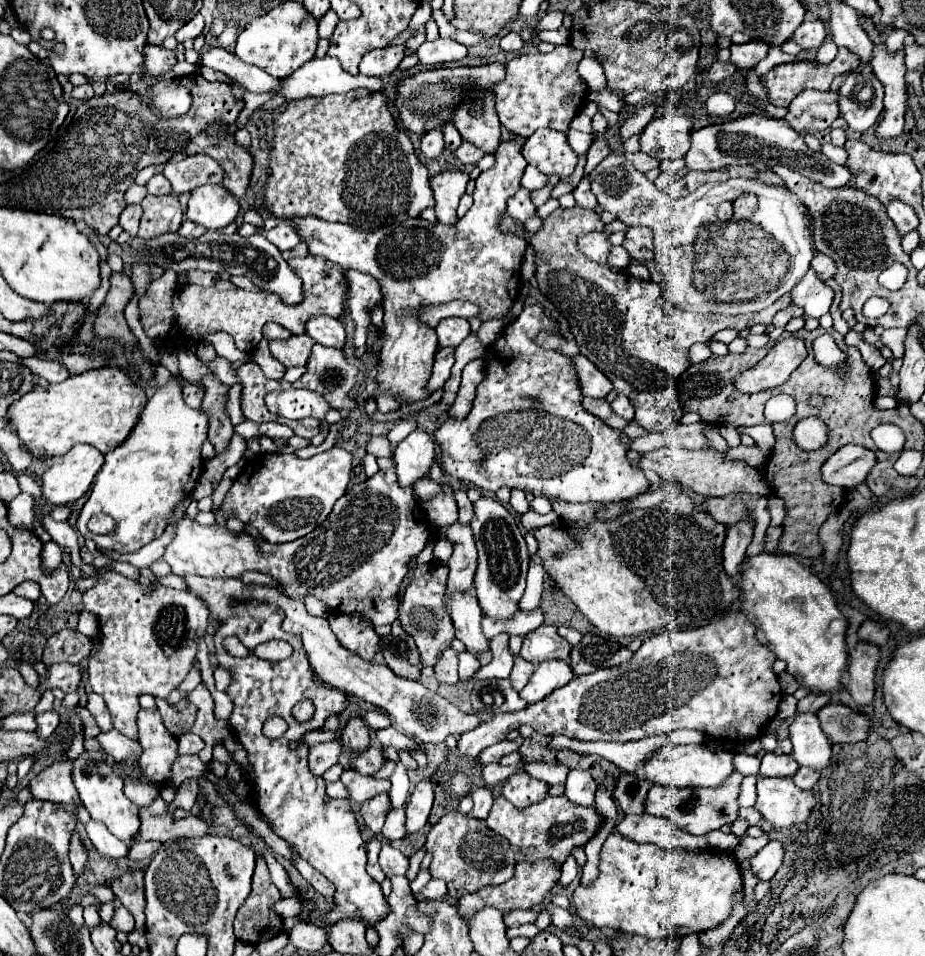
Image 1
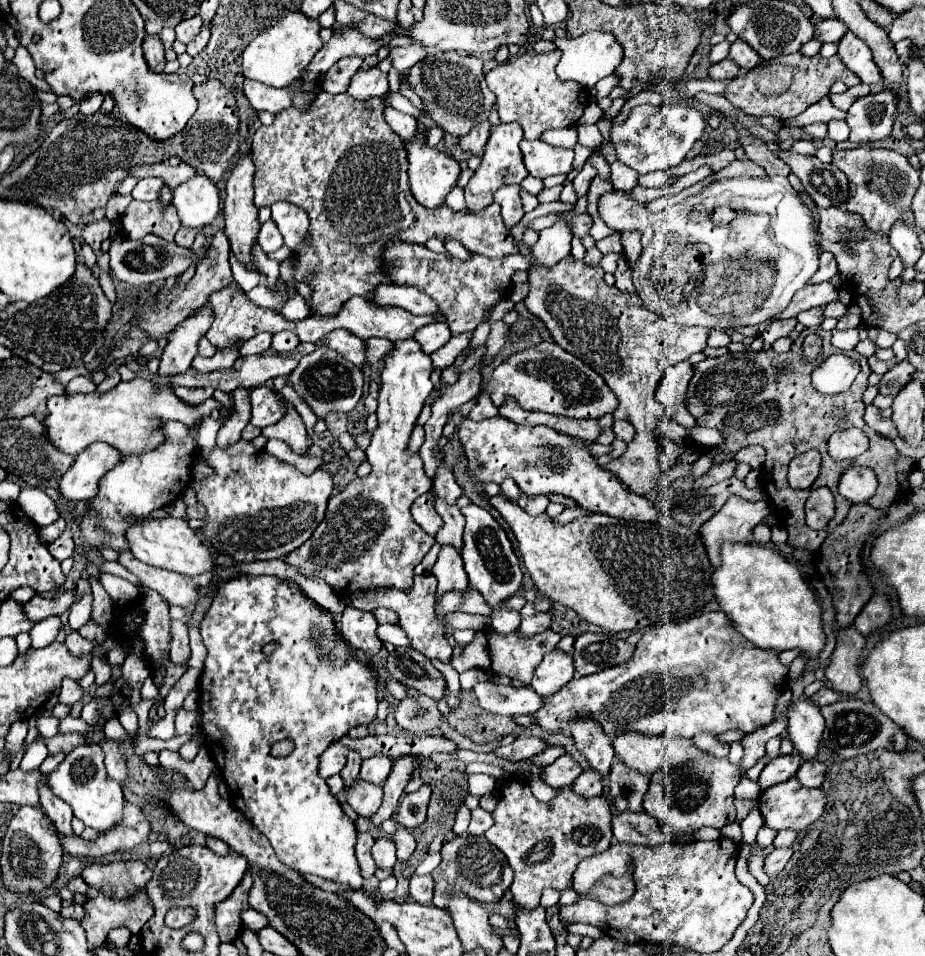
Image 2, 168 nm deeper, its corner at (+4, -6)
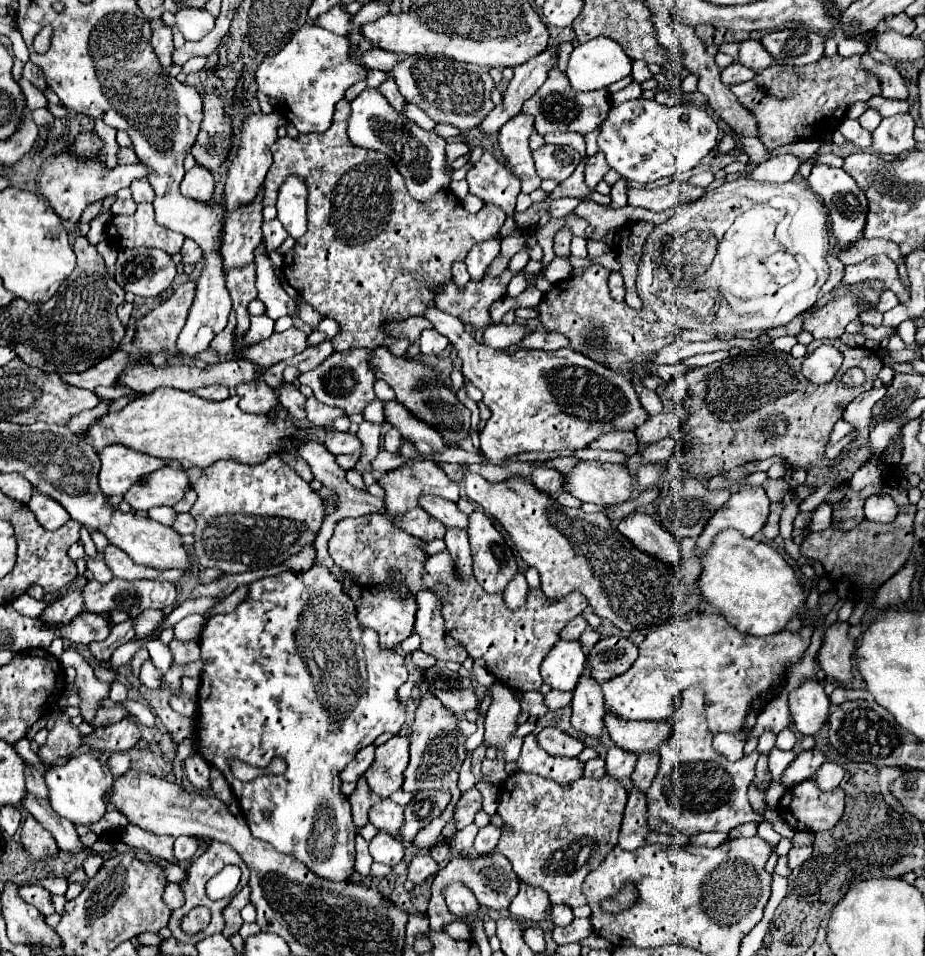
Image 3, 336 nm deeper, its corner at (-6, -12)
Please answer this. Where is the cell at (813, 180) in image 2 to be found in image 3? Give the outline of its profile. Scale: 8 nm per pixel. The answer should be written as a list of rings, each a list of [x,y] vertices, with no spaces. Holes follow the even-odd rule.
[[[815,164],[807,182],[813,188],[813,192],[819,194],[823,198],[825,206],[829,208],[831,230],[837,238],[837,244],[841,248],[853,246],[863,236],[863,226],[865,226],[865,220],[867,220],[867,210],[869,210],[863,190],[855,184],[855,180],[843,168],[831,168],[831,166],[825,166],[825,164]]]

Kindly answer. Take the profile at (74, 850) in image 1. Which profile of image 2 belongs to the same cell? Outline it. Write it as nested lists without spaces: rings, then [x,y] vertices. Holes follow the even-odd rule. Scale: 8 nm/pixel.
[[[43,774],[43,786],[41,786],[41,808],[57,824],[57,828],[59,828],[59,832],[63,836],[73,836],[73,828],[71,828],[73,810],[71,810],[71,806],[67,802],[63,802],[61,798],[57,798],[51,792],[51,788],[45,782],[45,774]]]

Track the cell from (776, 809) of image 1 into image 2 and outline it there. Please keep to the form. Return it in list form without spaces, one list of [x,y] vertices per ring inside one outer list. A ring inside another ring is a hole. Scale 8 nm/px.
[[[795,778],[775,784],[759,796],[765,826],[773,830],[791,828],[801,832],[823,814],[825,804],[827,796],[821,788],[805,788]]]

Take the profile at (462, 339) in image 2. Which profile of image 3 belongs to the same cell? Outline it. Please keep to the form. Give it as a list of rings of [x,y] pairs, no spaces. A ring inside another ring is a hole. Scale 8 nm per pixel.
[[[503,322],[491,324],[483,332],[483,342],[491,348],[503,350],[503,348],[509,348],[513,344],[519,344],[523,340],[523,336],[527,336],[529,332],[531,332],[531,328],[527,324],[517,324],[517,322],[509,324],[509,326]]]

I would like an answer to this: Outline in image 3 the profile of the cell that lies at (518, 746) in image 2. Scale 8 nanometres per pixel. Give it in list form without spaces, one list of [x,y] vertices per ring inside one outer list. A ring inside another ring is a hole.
[[[543,728],[537,734],[537,740],[543,750],[547,750],[549,754],[557,754],[557,756],[573,758],[573,756],[579,756],[579,752],[585,748],[581,740],[565,734],[559,728]]]

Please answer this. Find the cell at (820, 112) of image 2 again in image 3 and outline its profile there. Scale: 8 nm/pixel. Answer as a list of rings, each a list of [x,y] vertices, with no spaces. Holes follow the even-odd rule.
[[[865,110],[863,114],[861,114],[861,126],[865,128],[865,130],[875,130],[877,126],[879,126],[879,122],[881,122],[881,114],[877,114],[877,110]]]

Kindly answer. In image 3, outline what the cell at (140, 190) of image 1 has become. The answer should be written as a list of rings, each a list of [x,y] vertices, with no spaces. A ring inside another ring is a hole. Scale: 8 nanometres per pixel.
[[[117,200],[113,206],[111,206],[111,212],[113,214],[133,214],[137,208],[137,204],[133,200]]]

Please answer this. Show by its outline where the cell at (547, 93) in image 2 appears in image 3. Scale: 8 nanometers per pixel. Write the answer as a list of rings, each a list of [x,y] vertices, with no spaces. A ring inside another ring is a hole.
[[[557,68],[549,72],[547,82],[523,104],[525,114],[535,116],[535,130],[539,134],[547,132],[577,132],[587,134],[597,130],[603,120],[607,118],[607,112],[611,108],[609,102],[609,90],[593,90],[593,92],[577,92],[571,88],[565,74],[561,74]]]

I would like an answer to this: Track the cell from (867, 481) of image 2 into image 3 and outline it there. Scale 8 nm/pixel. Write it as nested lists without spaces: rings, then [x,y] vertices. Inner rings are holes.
[[[879,494],[879,496],[867,498],[867,502],[865,502],[865,518],[867,520],[887,524],[887,522],[895,520],[895,514],[899,514],[899,506],[889,496]]]

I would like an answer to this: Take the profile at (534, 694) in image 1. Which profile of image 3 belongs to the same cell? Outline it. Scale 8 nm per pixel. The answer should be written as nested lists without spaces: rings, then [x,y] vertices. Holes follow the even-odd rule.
[[[559,640],[541,666],[543,682],[553,690],[575,690],[585,668],[585,654],[579,640]]]

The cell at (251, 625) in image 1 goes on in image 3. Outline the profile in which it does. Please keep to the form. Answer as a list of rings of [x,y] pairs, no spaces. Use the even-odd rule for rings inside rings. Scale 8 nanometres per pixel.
[[[313,564],[307,572],[283,572],[279,576],[273,578],[261,578],[249,584],[249,600],[241,602],[231,614],[215,614],[205,622],[205,628],[201,630],[201,638],[199,638],[199,646],[201,646],[201,660],[203,660],[203,674],[201,674],[201,688],[199,688],[199,720],[197,720],[197,752],[201,754],[201,758],[205,762],[209,762],[213,768],[217,768],[223,778],[229,782],[229,786],[233,788],[235,800],[251,828],[251,834],[263,842],[269,842],[275,850],[289,854],[297,860],[301,860],[309,870],[313,870],[317,876],[321,878],[329,878],[333,882],[341,882],[341,880],[349,880],[349,876],[353,874],[353,860],[355,860],[355,834],[357,828],[351,820],[351,806],[347,796],[341,792],[341,778],[339,772],[355,758],[355,754],[373,744],[377,736],[391,732],[391,734],[399,734],[403,722],[405,722],[405,708],[399,702],[397,690],[401,684],[405,684],[407,680],[407,668],[405,668],[405,660],[403,656],[399,656],[395,650],[383,650],[379,648],[379,638],[375,636],[375,630],[367,630],[359,624],[357,614],[355,614],[355,602],[351,600],[351,596],[347,594],[345,586],[341,580],[337,580],[329,568],[321,566],[321,564]],[[227,758],[239,758],[245,760],[253,766],[265,768],[273,758],[283,758],[287,762],[287,770],[281,776],[261,776],[255,778],[251,782],[241,782],[237,778],[233,778]],[[263,810],[271,810],[271,818],[263,816]],[[267,820],[273,822],[273,834],[269,834],[269,824]],[[277,832],[277,834],[275,834]]]

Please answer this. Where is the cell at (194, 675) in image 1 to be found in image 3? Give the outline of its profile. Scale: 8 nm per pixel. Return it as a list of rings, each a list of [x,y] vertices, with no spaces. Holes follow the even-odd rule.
[[[115,752],[115,754],[111,754],[111,756],[107,758],[107,764],[111,766],[111,774],[115,774],[115,778],[117,778],[117,776],[121,776],[121,774],[125,774],[125,772],[129,770],[131,760],[129,760],[129,756],[123,754],[123,752]]]

